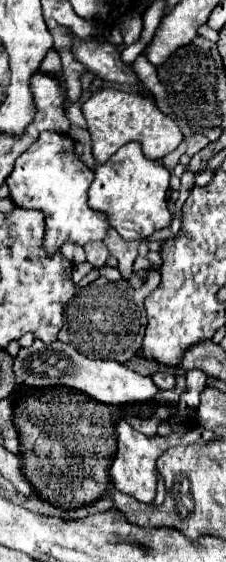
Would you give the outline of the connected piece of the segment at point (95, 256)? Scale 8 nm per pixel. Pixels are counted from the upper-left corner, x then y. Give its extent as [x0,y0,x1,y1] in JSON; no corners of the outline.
[83,242,109,268]

